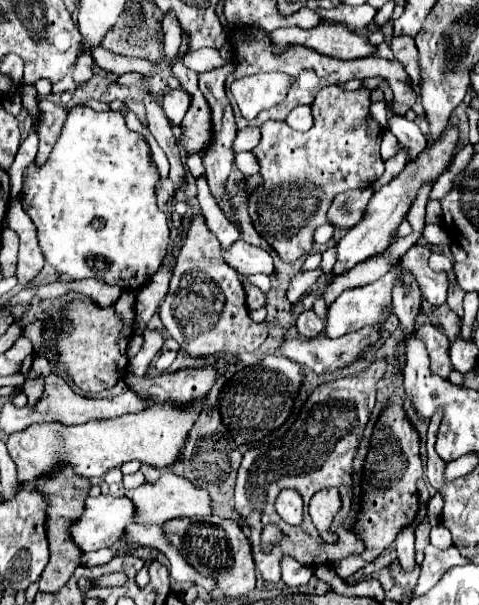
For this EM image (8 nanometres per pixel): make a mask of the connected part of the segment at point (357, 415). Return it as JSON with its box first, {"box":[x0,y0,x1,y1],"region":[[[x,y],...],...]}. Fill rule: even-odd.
{"box":[235,359,387,584],"region":[[[378,359],[359,374],[337,378],[333,382],[323,382],[303,402],[299,416],[281,438],[269,444],[253,446],[243,454],[243,462],[241,462],[241,468],[237,474],[237,486],[235,486],[235,510],[251,526],[249,538],[253,546],[253,558],[265,582],[277,584],[281,580],[281,560],[283,556],[295,558],[295,546],[299,546],[299,550],[303,550],[303,546],[315,548],[313,552],[305,552],[305,554],[311,554],[309,562],[323,562],[323,564],[335,564],[347,554],[357,554],[365,550],[365,544],[357,538],[357,534],[351,532],[351,526],[357,520],[357,508],[353,508],[353,460],[357,456],[359,442],[363,440],[365,426],[371,420],[371,412],[377,396],[377,382],[383,377],[386,368],[387,360]],[[329,486],[335,486],[343,500],[343,508],[335,520],[335,528],[339,528],[337,530],[339,540],[333,544],[325,542],[317,534],[307,512],[301,526],[291,526],[283,522],[275,510],[277,492],[281,492],[283,488],[297,490],[307,506],[309,498],[315,492]],[[265,524],[277,524],[285,534],[289,534],[289,538],[277,544],[269,554],[261,552],[261,542],[259,542],[259,534]]]}

